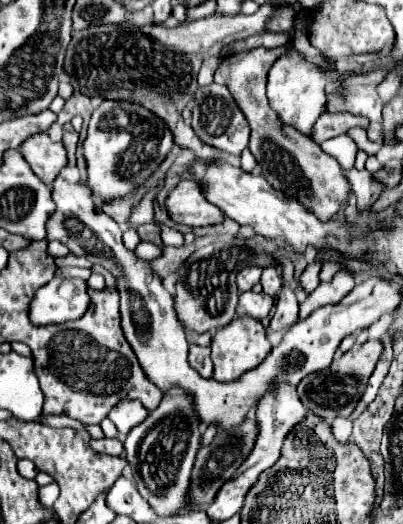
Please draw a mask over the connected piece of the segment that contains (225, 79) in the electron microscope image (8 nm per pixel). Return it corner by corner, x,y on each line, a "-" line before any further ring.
290,43
284,47
258,47
244,53
228,55
222,59
214,81
226,85
232,95
236,97
236,103
244,111
252,135
248,149
256,157
256,161
262,167
262,173
270,185
274,185
280,191
286,191
288,197
300,201
300,205
314,213
320,221
332,219
338,211
342,211
342,205
348,201
348,195
352,191
344,169
340,169
338,161
324,153
318,143
304,137
302,133
296,133
296,129
284,129
276,121
276,113
272,113
268,99
266,99
266,77
268,69
274,65
274,61
290,51

